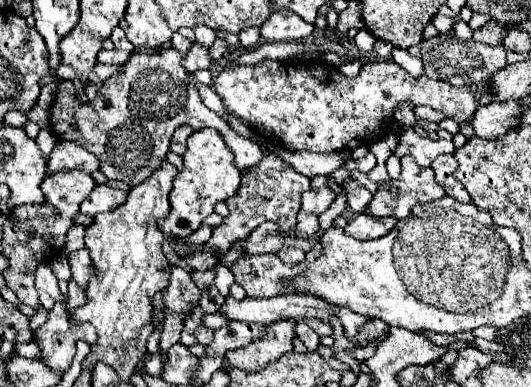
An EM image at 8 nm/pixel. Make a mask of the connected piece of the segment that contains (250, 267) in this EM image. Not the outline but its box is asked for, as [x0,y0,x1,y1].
[231,242,321,298]

